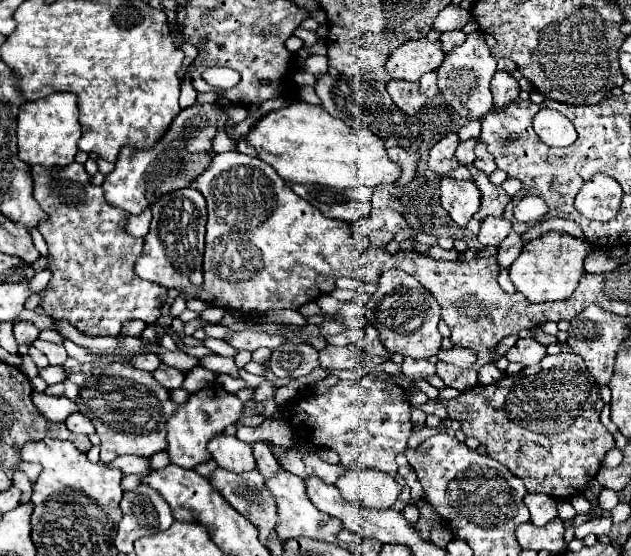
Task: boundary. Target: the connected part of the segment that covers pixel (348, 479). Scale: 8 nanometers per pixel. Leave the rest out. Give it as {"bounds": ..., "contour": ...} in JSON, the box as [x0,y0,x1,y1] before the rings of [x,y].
{"bounds":[336,468,402,510],"contour":[[[372,468],[352,470],[340,476],[336,486],[348,502],[356,502],[358,506],[374,510],[392,508],[402,490],[400,484],[394,480],[394,476],[388,476]]]}

